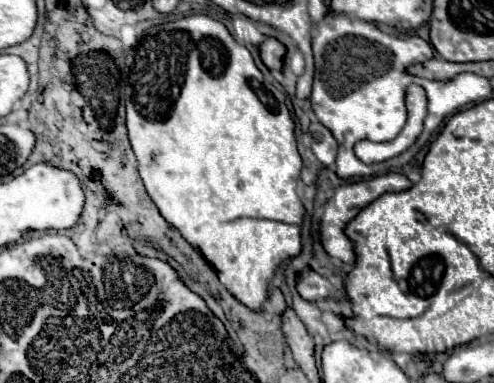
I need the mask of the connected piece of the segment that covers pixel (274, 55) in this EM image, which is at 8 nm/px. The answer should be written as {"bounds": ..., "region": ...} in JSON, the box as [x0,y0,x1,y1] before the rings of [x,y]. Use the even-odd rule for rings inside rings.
{"bounds":[259,37,285,69],"region":[[[269,37],[269,39],[265,39],[265,41],[261,43],[259,55],[261,55],[261,61],[263,61],[269,69],[281,69],[281,67],[283,67],[285,47],[283,47],[277,39]]]}

